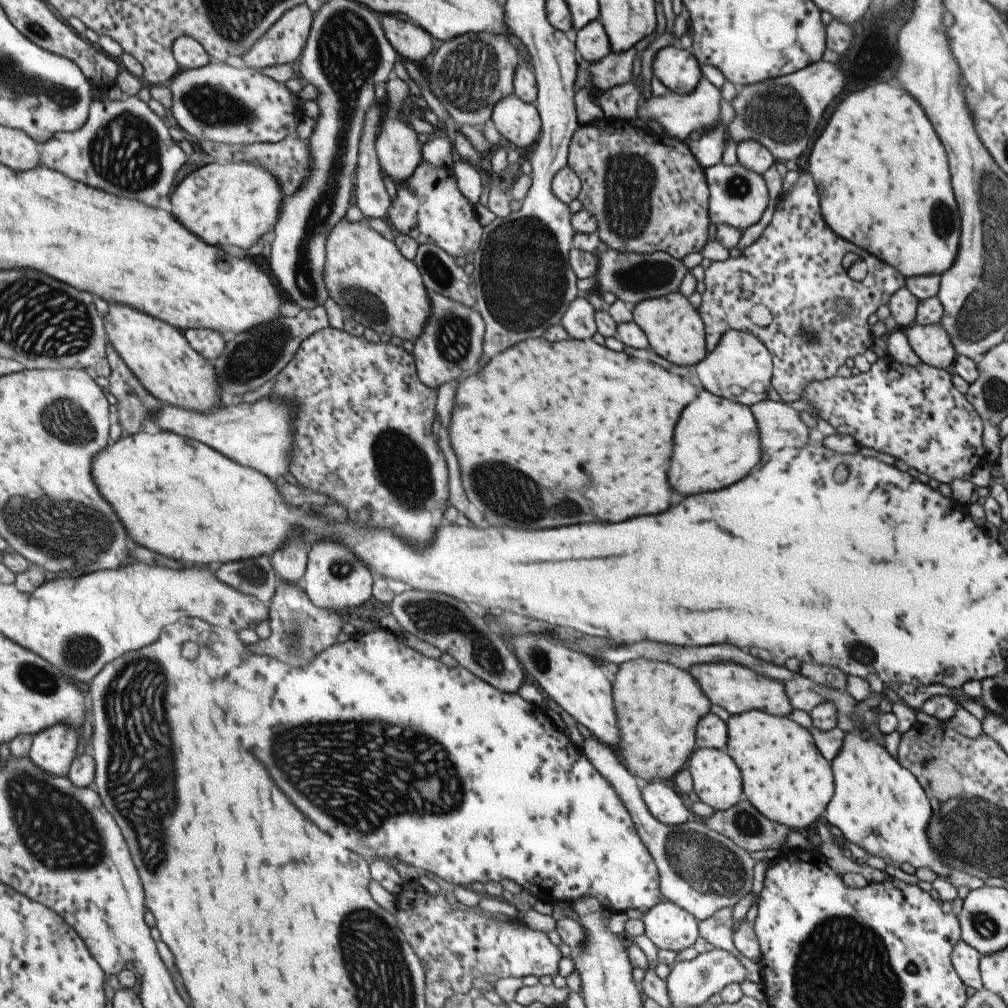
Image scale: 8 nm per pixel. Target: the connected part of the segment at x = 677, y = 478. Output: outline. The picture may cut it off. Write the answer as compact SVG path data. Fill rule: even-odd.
M702 388L695 400L685 406L675 424L673 454L669 458L669 482L679 496L721 490L741 480L751 468L755 468L761 454L757 423L749 407Z

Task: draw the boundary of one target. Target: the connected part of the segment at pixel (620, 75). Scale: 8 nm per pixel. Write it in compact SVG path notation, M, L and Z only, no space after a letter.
M631 50L616 55L613 51L600 58L597 62L589 63L589 78L591 88L609 90L611 86L629 82L631 76Z

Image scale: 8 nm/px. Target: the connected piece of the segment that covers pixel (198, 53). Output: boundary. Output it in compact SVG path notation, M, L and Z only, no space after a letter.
M187 35L176 38L170 50L173 67L178 70L198 69L211 60L201 43Z

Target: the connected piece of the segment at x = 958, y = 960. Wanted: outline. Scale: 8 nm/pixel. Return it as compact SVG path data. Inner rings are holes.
M959 940L953 945L950 959L957 976L965 986L976 991L982 988L978 969L980 954L974 948Z

